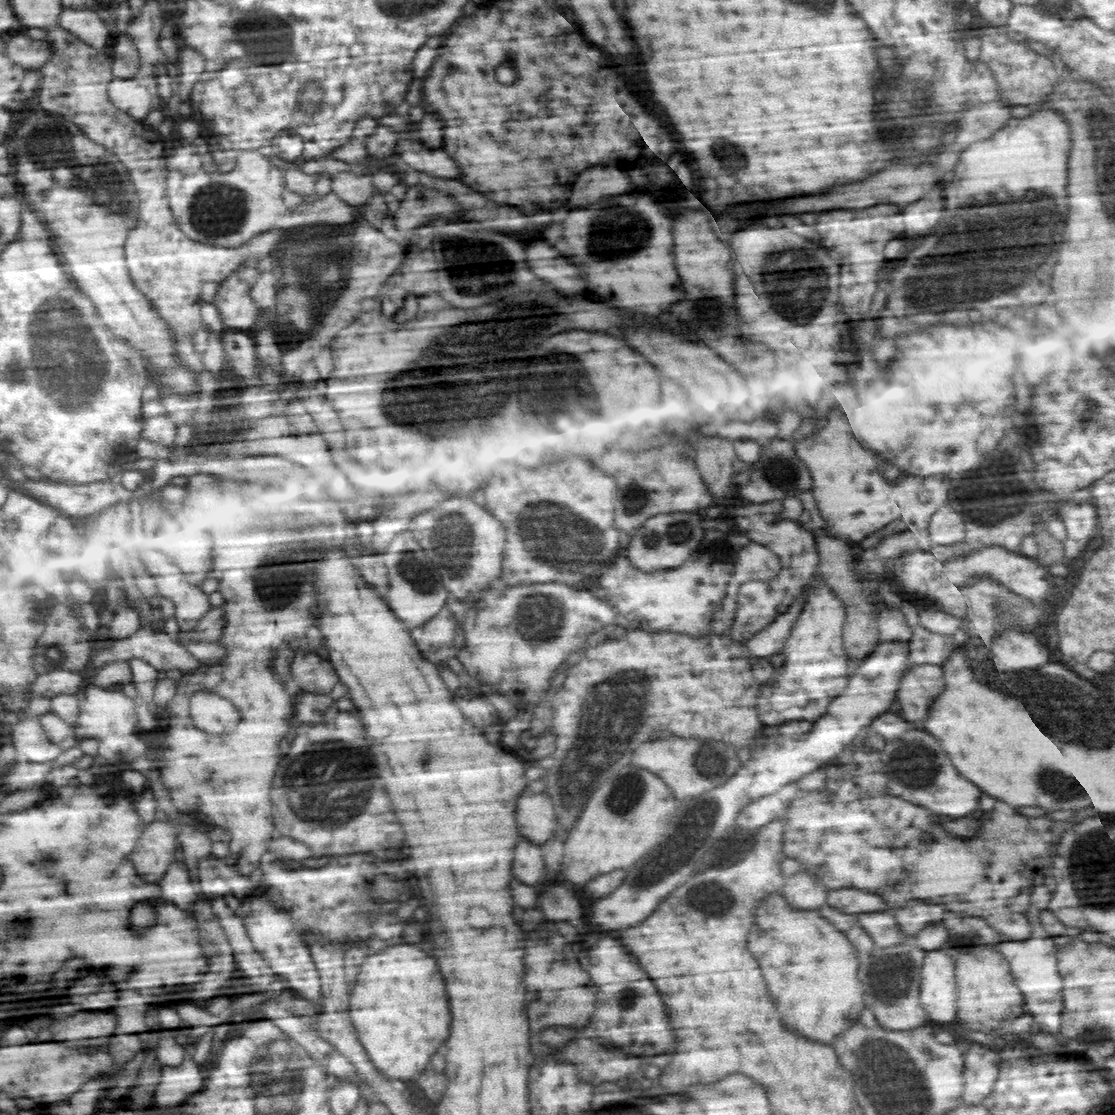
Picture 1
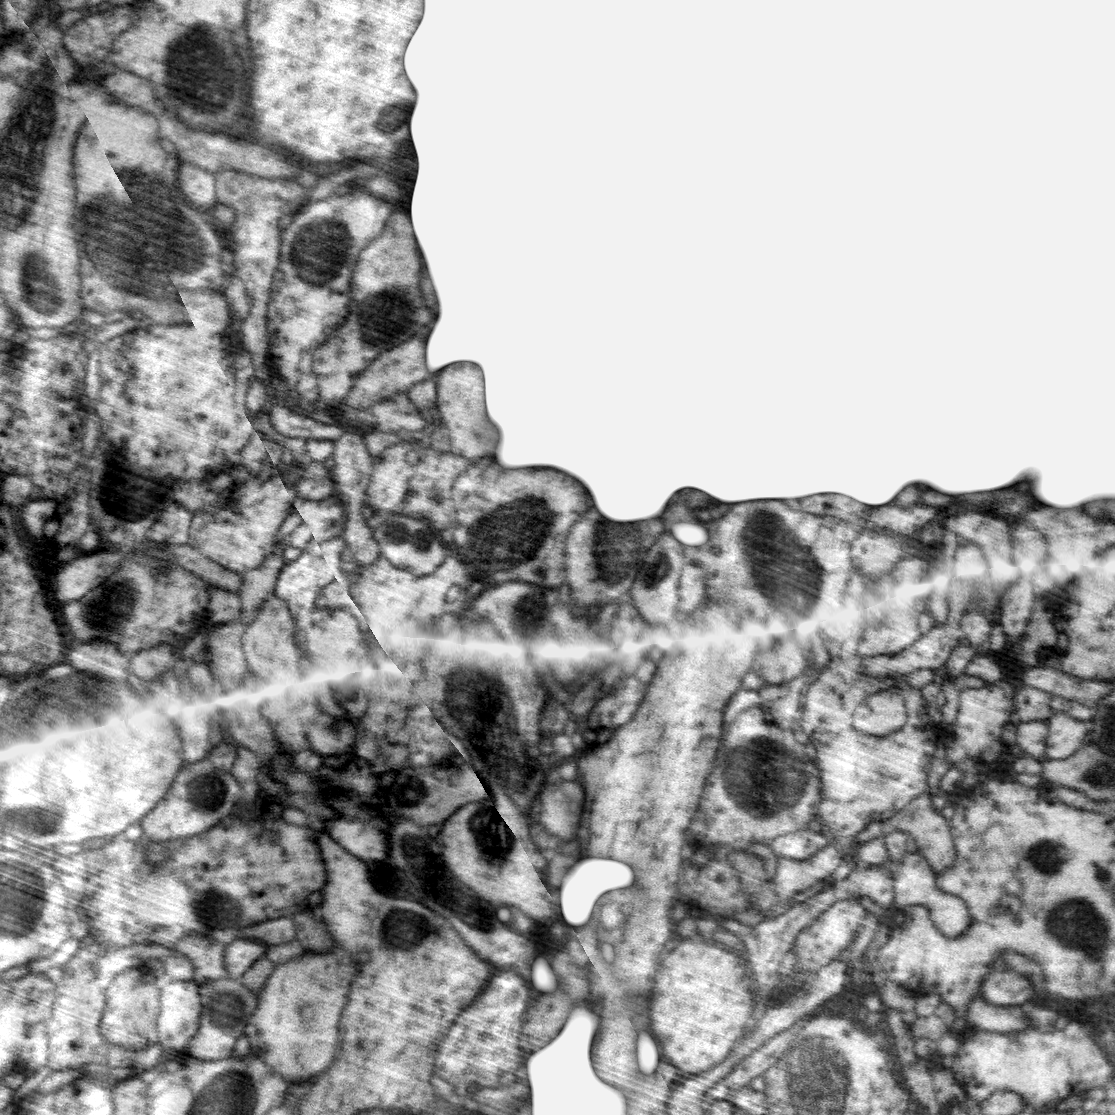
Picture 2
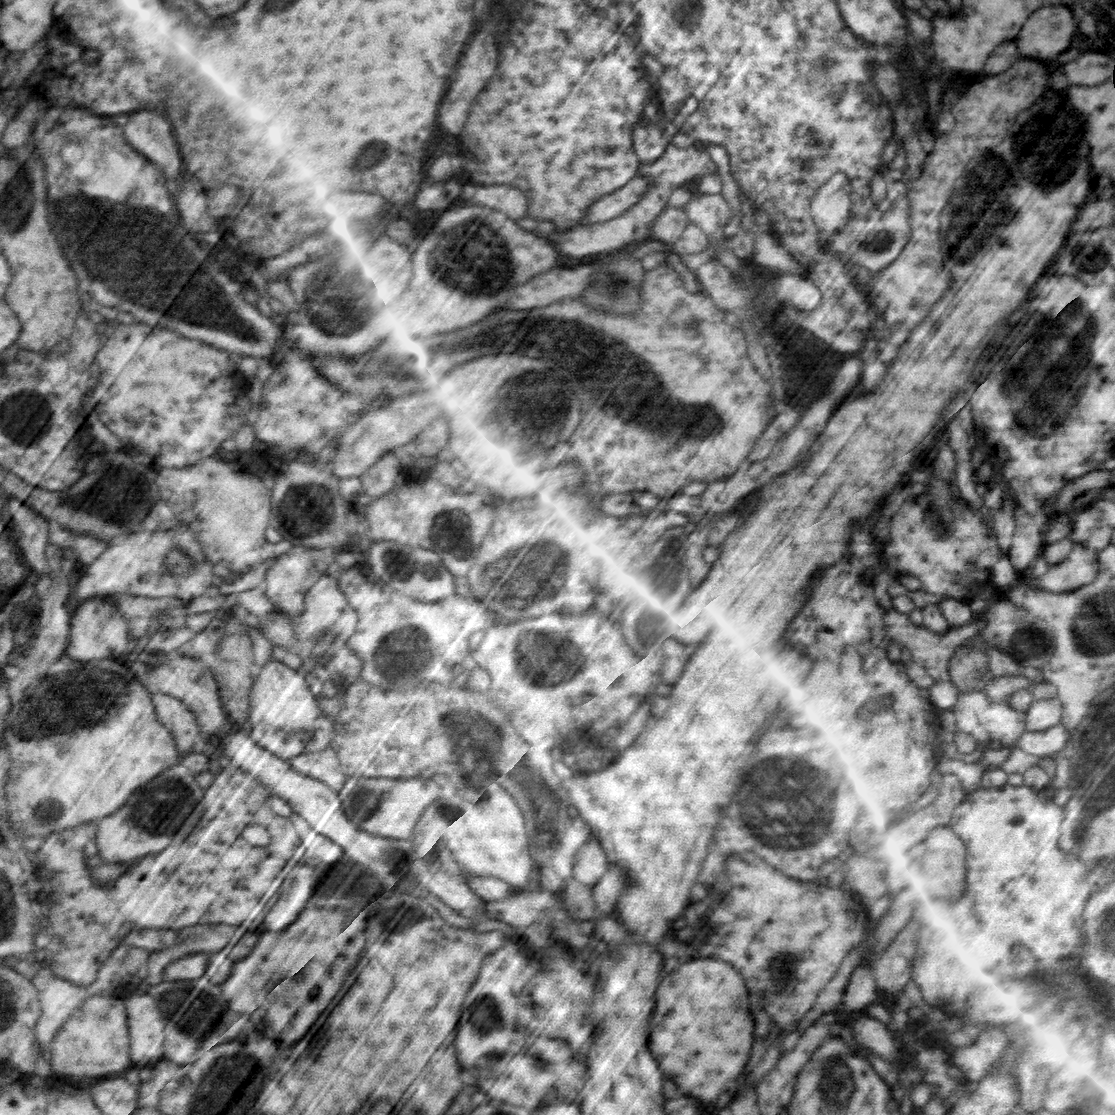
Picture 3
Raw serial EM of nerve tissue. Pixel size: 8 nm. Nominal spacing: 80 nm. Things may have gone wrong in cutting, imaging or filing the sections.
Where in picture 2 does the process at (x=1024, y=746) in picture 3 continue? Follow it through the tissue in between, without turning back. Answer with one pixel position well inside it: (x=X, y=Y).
(x=1065, y=737)

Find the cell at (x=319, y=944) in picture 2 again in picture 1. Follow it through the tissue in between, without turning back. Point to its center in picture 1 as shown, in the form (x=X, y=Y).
(x=802, y=891)

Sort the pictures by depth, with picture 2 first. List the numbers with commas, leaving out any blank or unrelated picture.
2, 1, 3

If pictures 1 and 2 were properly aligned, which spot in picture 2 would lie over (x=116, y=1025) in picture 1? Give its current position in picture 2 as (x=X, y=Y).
(x=976, y=1022)

